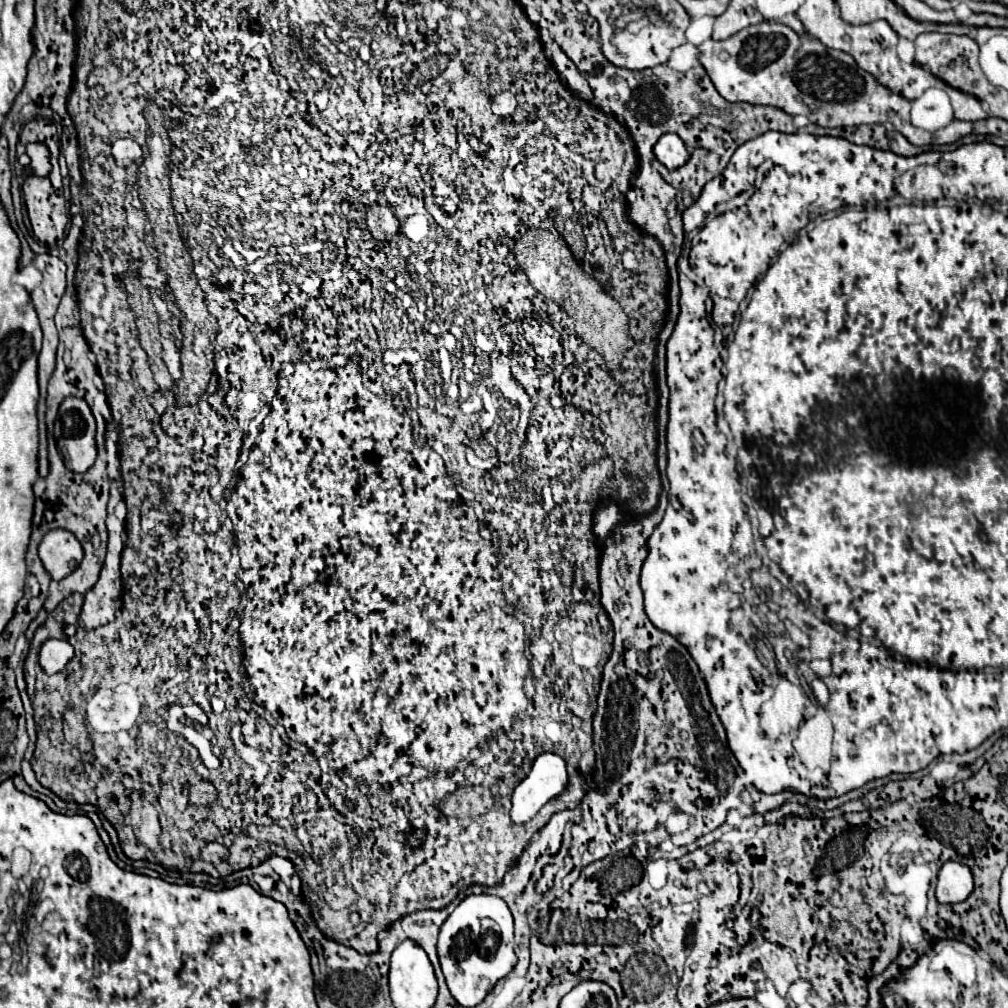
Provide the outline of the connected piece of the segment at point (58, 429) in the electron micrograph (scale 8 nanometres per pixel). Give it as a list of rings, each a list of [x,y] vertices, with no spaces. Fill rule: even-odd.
[[[65,398],[59,406],[59,414],[53,430],[61,460],[71,472],[87,472],[95,458],[95,418],[91,408],[81,398]]]

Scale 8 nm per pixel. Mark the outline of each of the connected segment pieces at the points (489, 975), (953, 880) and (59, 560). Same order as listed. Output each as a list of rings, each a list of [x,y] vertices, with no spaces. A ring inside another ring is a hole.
[[[471,894],[443,922],[437,942],[439,962],[451,996],[461,1006],[477,1006],[485,1000],[495,982],[507,976],[517,956],[513,952],[513,914],[503,898],[493,894]]]
[[[947,860],[939,870],[937,900],[941,904],[957,904],[971,896],[973,892],[973,872],[969,866],[955,860]]]
[[[57,528],[43,536],[39,544],[39,558],[51,578],[61,580],[81,564],[83,548],[69,530]]]

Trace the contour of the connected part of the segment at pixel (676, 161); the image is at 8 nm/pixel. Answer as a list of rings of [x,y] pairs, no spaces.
[[[663,134],[657,144],[653,146],[653,152],[661,164],[665,164],[669,170],[675,170],[683,166],[689,160],[689,152],[683,144],[683,140],[677,134]]]

